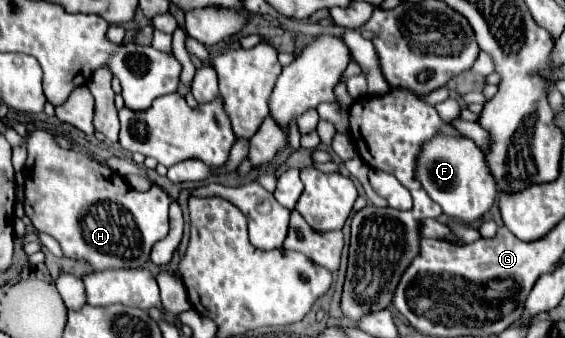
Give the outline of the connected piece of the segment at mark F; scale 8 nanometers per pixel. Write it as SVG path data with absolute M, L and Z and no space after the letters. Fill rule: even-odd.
M436 134L432 140L422 144L422 152L416 160L416 178L450 220L464 224L480 222L480 218L490 212L498 192L484 152L466 136Z

